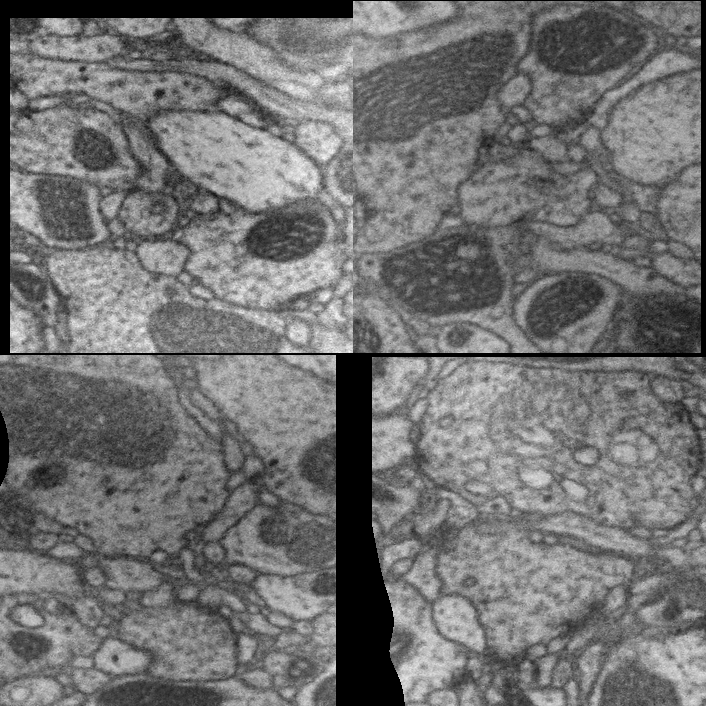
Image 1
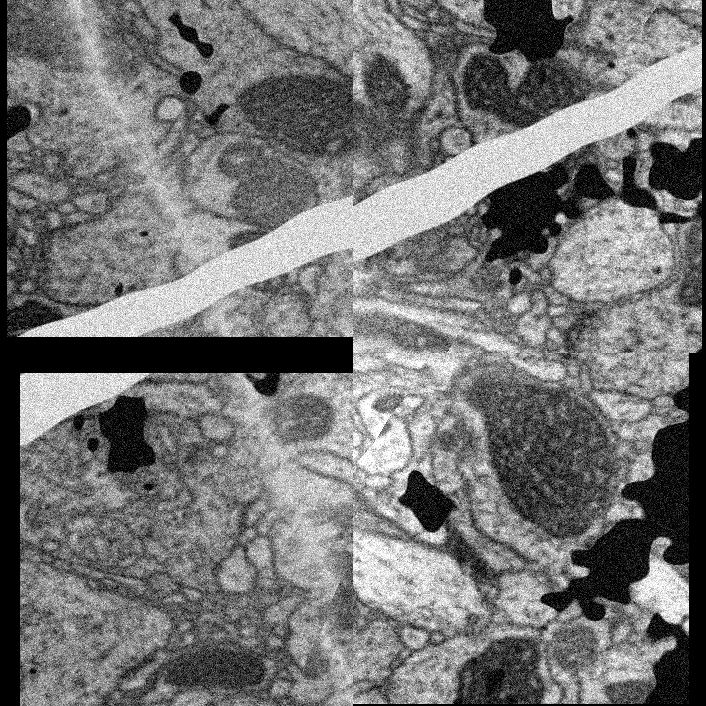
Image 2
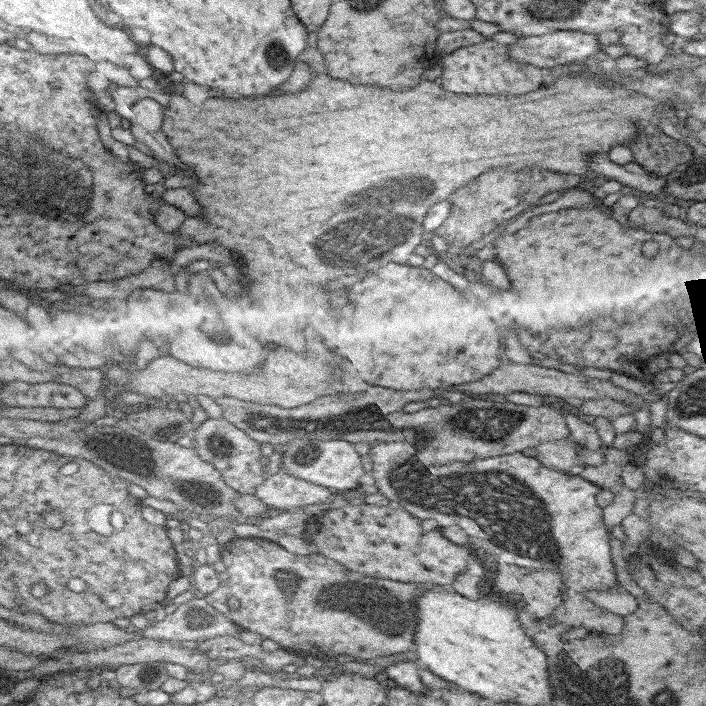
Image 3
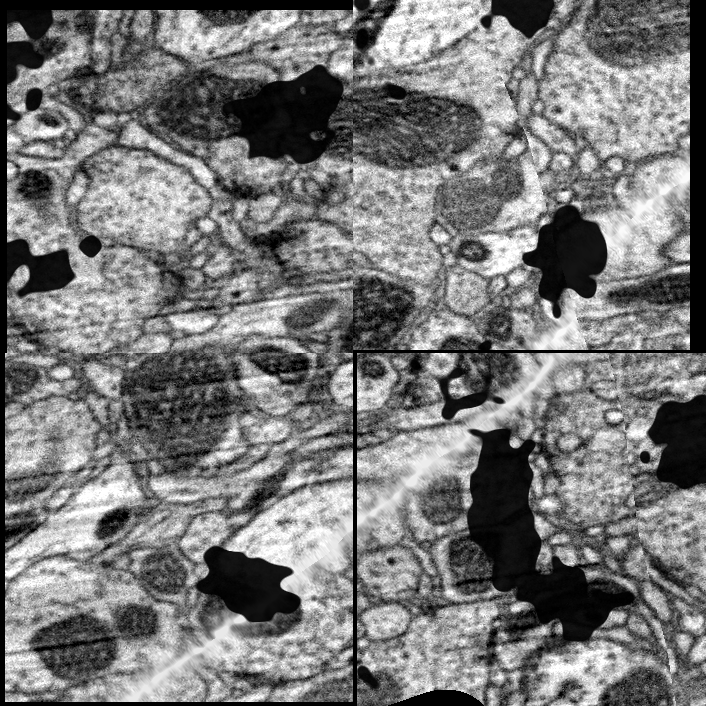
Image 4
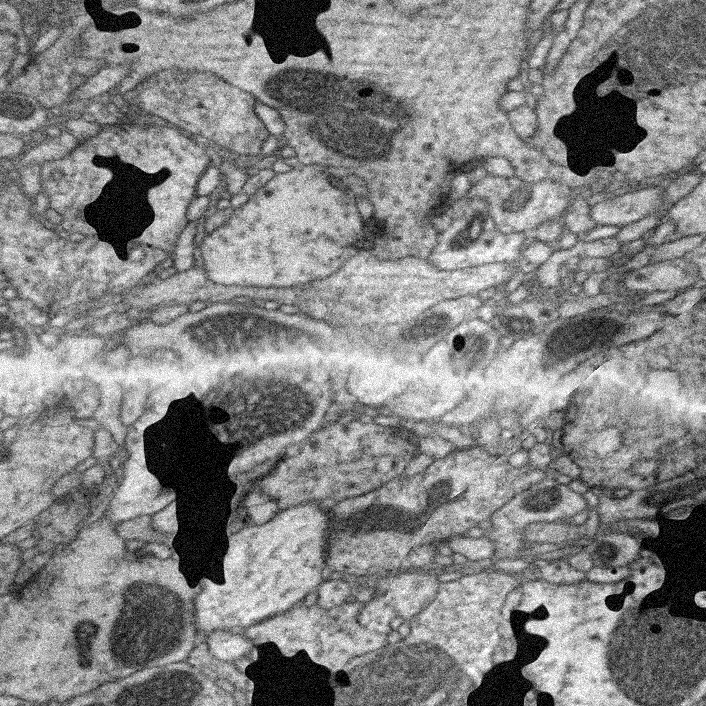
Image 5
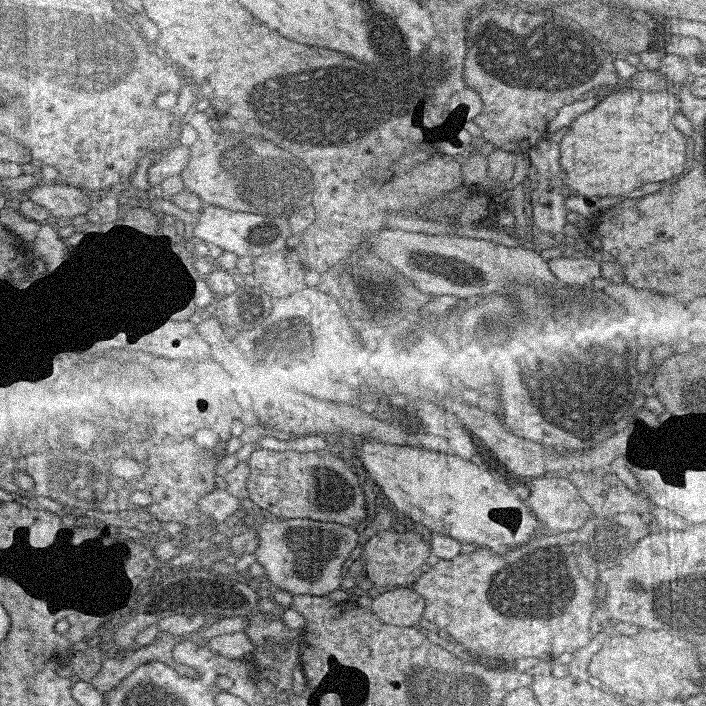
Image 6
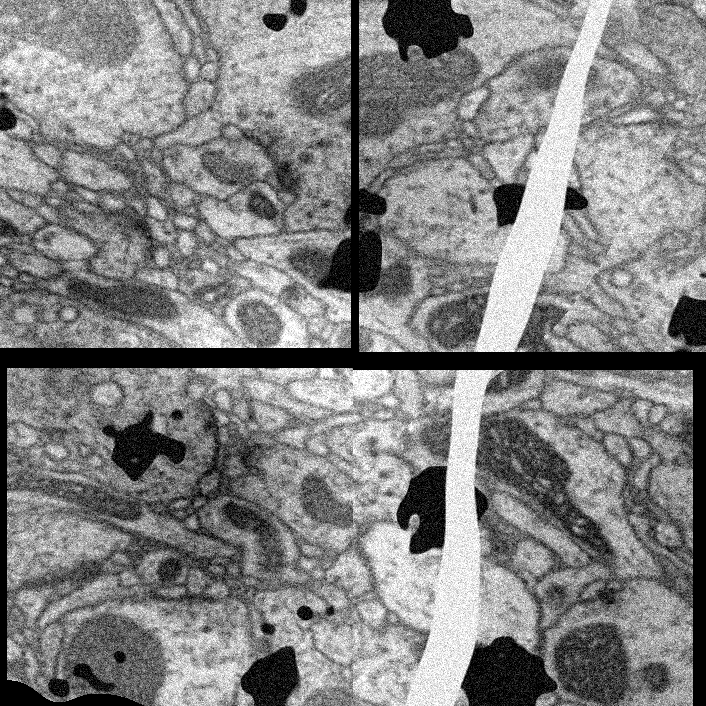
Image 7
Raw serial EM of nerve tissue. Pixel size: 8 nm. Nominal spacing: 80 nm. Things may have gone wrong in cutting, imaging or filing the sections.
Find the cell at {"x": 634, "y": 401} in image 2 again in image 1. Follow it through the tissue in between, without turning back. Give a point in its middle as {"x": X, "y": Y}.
{"x": 686, "y": 273}

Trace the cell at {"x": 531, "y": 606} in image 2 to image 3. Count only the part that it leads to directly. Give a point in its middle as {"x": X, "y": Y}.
{"x": 539, "y": 593}

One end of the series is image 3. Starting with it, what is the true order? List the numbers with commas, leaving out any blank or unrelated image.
3, 5, 7, 1, 4, 6, 2

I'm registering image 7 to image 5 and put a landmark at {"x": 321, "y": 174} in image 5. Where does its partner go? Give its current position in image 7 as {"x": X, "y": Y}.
{"x": 419, "y": 155}

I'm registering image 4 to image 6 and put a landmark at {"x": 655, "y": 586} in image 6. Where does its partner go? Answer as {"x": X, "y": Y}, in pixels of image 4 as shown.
{"x": 118, "y": 625}

